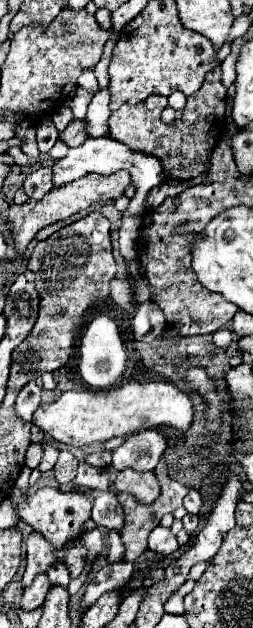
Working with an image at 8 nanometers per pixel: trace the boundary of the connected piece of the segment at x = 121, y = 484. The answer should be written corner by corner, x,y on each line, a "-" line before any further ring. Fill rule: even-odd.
132,468
120,470
112,482
118,492
132,494
140,504
152,504
158,494
158,480
154,472
136,472

